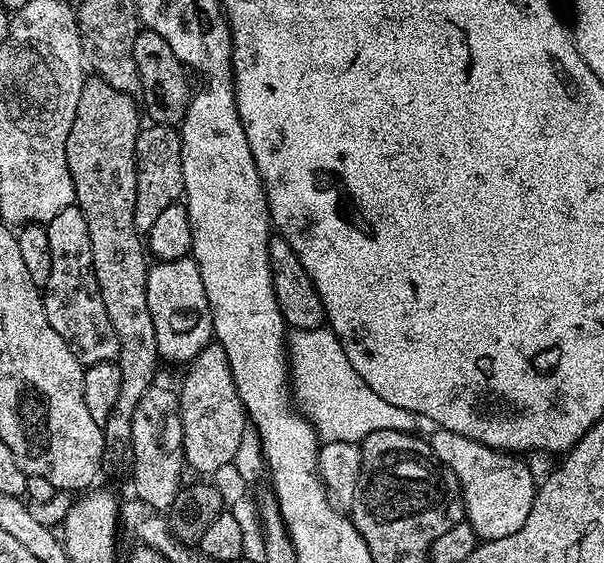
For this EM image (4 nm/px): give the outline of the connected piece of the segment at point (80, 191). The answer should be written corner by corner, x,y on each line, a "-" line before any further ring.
86,77
79,92
75,120
67,136
67,168
75,184
75,204
87,220
87,232
91,232
91,256
95,280
99,284
99,296
103,296
107,320
111,320
111,328
115,328
115,336
119,336
121,349
115,359
123,376
119,384
119,397
115,400
115,408
111,408
111,416
107,416
101,428
101,474
110,474
113,478
133,473
135,408
139,408
143,392
147,392
158,381
157,362
162,361
159,344
155,344
151,308
147,308
147,276
151,262
147,257
142,231
135,228
137,138
142,129
143,118
134,95
111,88
111,84
102,78

